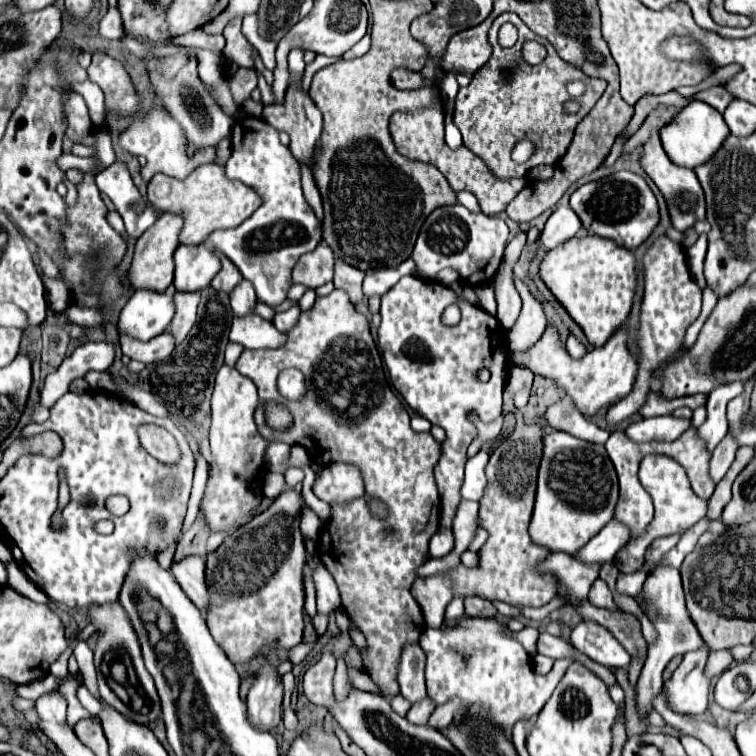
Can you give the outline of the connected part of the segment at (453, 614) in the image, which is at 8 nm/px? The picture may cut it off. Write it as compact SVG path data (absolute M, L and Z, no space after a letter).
M454 597L452 601L450 601L450 605L446 607L446 619L460 619L464 615L464 597Z

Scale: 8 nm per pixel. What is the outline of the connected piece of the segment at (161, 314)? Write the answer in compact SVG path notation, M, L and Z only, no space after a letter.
M174 285L162 293L148 289L134 291L120 313L118 329L134 335L136 339L152 339L160 335L174 317L174 293Z

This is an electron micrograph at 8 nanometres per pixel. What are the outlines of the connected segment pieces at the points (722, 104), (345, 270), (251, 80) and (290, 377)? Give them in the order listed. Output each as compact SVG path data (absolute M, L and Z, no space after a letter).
M712 87L712 89L706 89L706 91L698 93L696 99L706 101L708 105L712 105L720 113L724 113L724 109L734 101L734 95L730 95L730 91L726 87Z
M336 259L336 269L334 269L334 285L336 289L342 289L348 293L350 301L354 305L358 305L362 301L362 281L364 281L364 273L360 269L354 269L346 263L342 263L340 259Z
M236 69L236 73L224 73L224 81L230 87L230 93L234 97L234 103L238 107L244 105L246 99L250 99L250 93L256 89L256 73L254 69Z
M284 369L278 375L278 391L288 401L302 401L306 395L306 377L298 369Z

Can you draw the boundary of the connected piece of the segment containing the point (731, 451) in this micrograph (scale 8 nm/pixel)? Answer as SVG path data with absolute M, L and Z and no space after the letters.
M726 435L726 437L722 439L722 443L714 449L712 459L710 459L710 477L712 477L714 483L718 483L718 481L726 475L728 467L730 467L732 461L734 461L736 449L738 449L738 447L734 447L734 439L730 439L730 435Z

